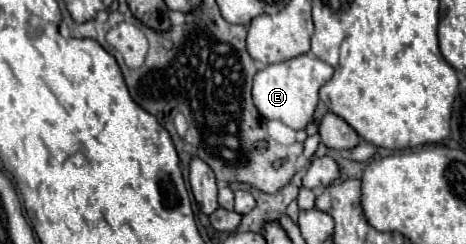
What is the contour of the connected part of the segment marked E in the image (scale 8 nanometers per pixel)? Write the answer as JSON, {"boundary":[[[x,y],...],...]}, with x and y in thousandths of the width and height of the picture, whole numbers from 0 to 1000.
{"boundary":[[[665,217],[575,266],[545,316],[545,357],[541,357],[545,430],[571,488],[597,488],[627,529],[657,529],[682,422],[682,365],[712,316],[712,299],[717,283],[704,258],[678,242]]]}

